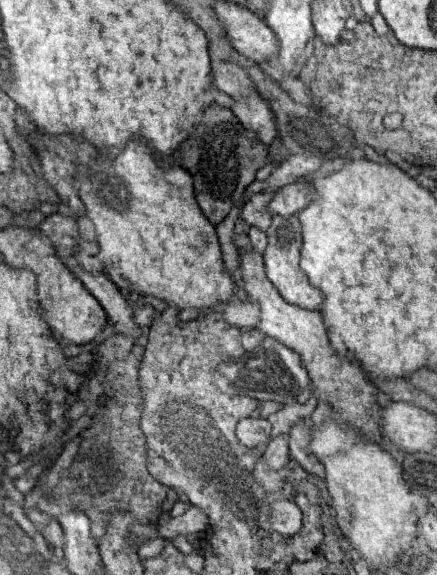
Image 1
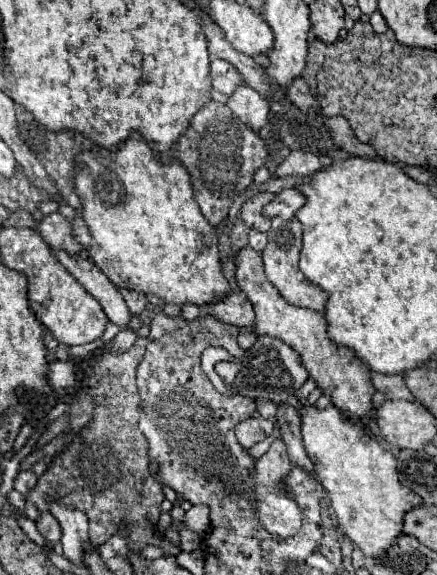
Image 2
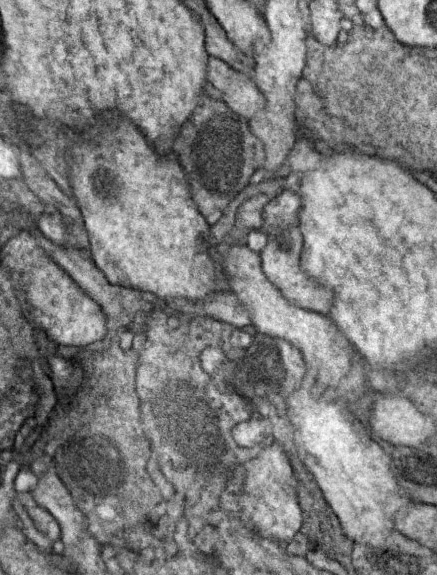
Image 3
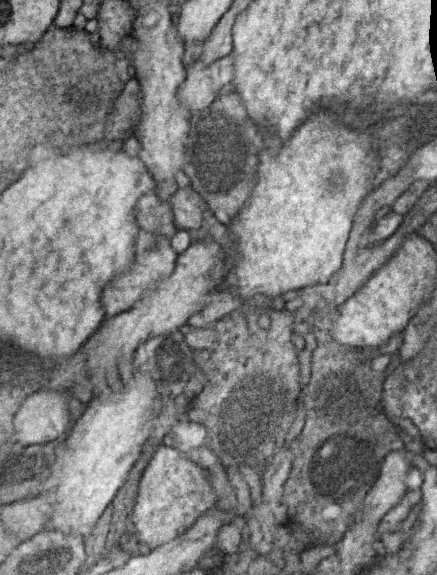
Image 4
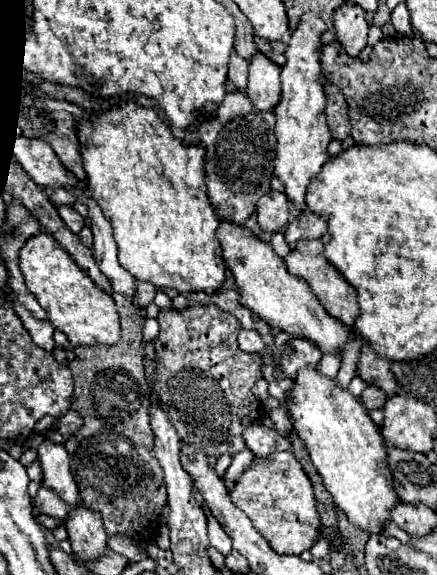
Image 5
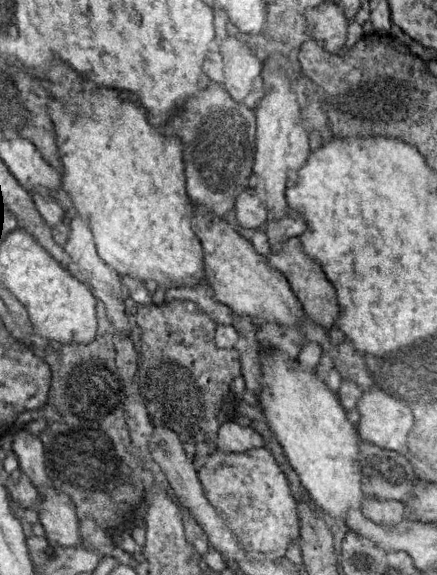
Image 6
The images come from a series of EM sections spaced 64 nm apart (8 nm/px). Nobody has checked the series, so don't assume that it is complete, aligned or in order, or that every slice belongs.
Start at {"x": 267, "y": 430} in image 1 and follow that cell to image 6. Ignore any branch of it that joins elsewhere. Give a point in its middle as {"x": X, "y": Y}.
{"x": 232, "y": 438}

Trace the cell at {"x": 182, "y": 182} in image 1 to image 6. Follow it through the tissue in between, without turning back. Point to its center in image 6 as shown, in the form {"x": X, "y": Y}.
{"x": 128, "y": 182}

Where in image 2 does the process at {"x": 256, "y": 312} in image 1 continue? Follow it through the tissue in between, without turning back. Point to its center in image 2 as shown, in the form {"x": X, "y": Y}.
{"x": 236, "y": 309}

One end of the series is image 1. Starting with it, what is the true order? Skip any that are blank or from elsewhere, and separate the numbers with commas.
1, 2, 3, 4, 5, 6

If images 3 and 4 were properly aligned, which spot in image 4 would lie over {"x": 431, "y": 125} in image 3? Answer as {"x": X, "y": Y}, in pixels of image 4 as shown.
{"x": 5, "y": 125}

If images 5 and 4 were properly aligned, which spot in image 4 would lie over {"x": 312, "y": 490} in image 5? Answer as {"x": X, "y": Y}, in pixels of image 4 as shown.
{"x": 139, "y": 485}

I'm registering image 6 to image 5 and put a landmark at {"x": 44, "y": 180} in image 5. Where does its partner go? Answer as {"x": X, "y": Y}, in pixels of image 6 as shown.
{"x": 24, "y": 175}

